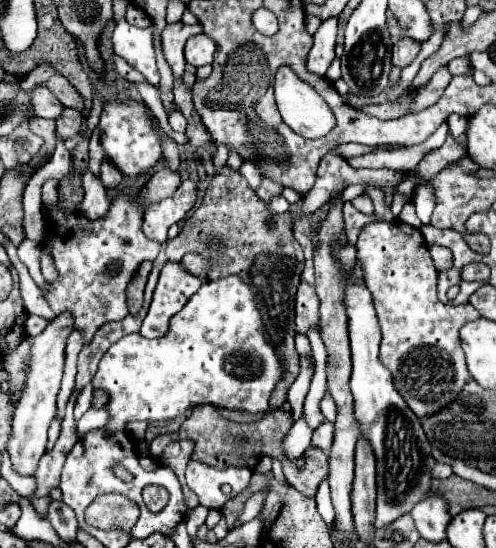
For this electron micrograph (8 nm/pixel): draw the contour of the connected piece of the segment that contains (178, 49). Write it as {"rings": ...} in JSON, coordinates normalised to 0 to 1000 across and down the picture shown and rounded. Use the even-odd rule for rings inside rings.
{"rings":[[[367,40],[359,44],[343,44],[327,55],[327,95],[335,113],[343,117],[343,128],[351,135],[351,142],[367,142],[371,139],[371,80],[383,66],[395,66],[407,58],[407,47],[375,47]]]}

